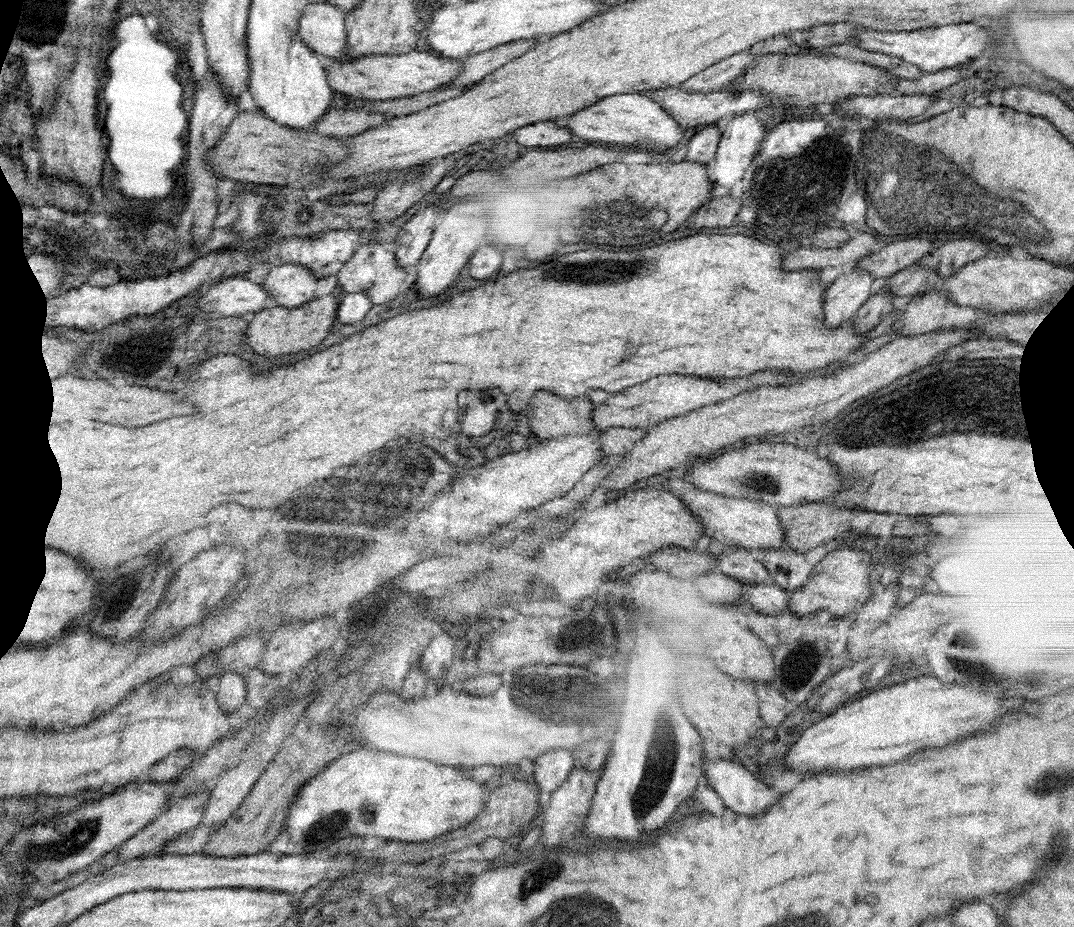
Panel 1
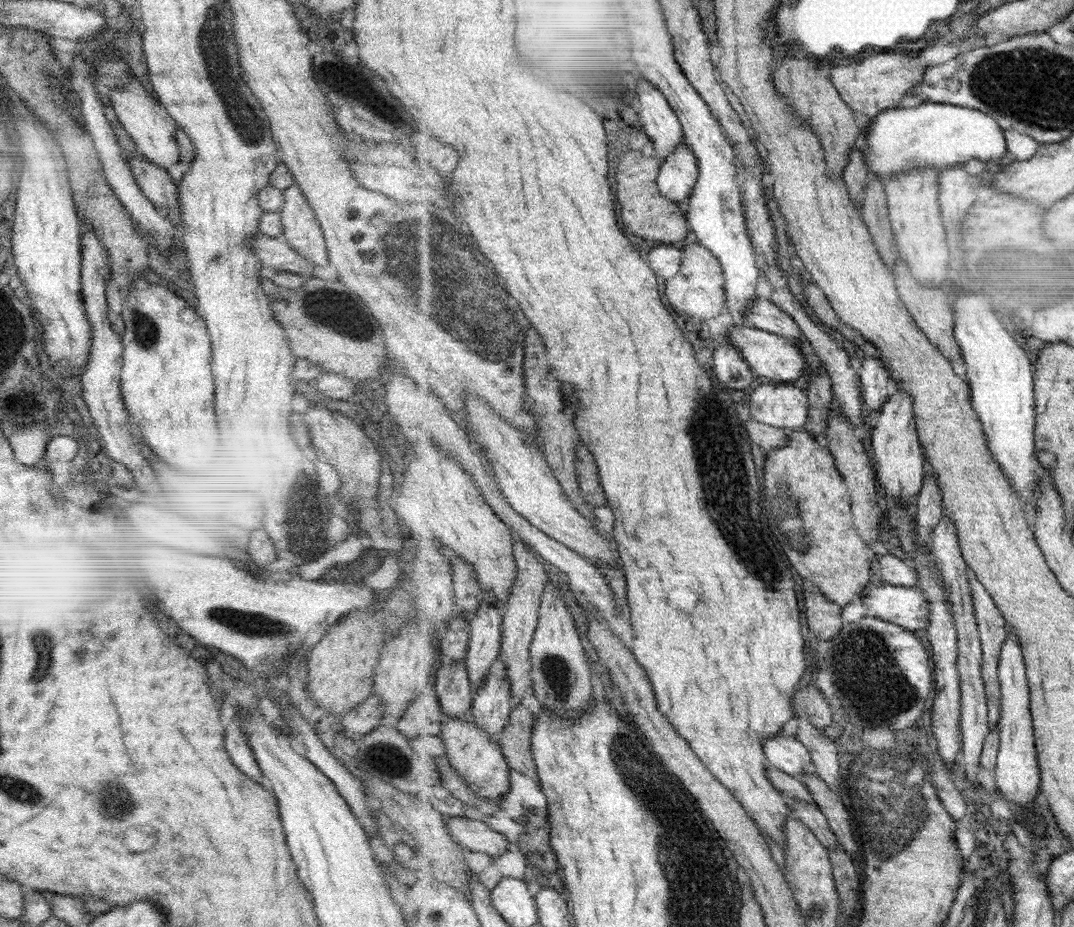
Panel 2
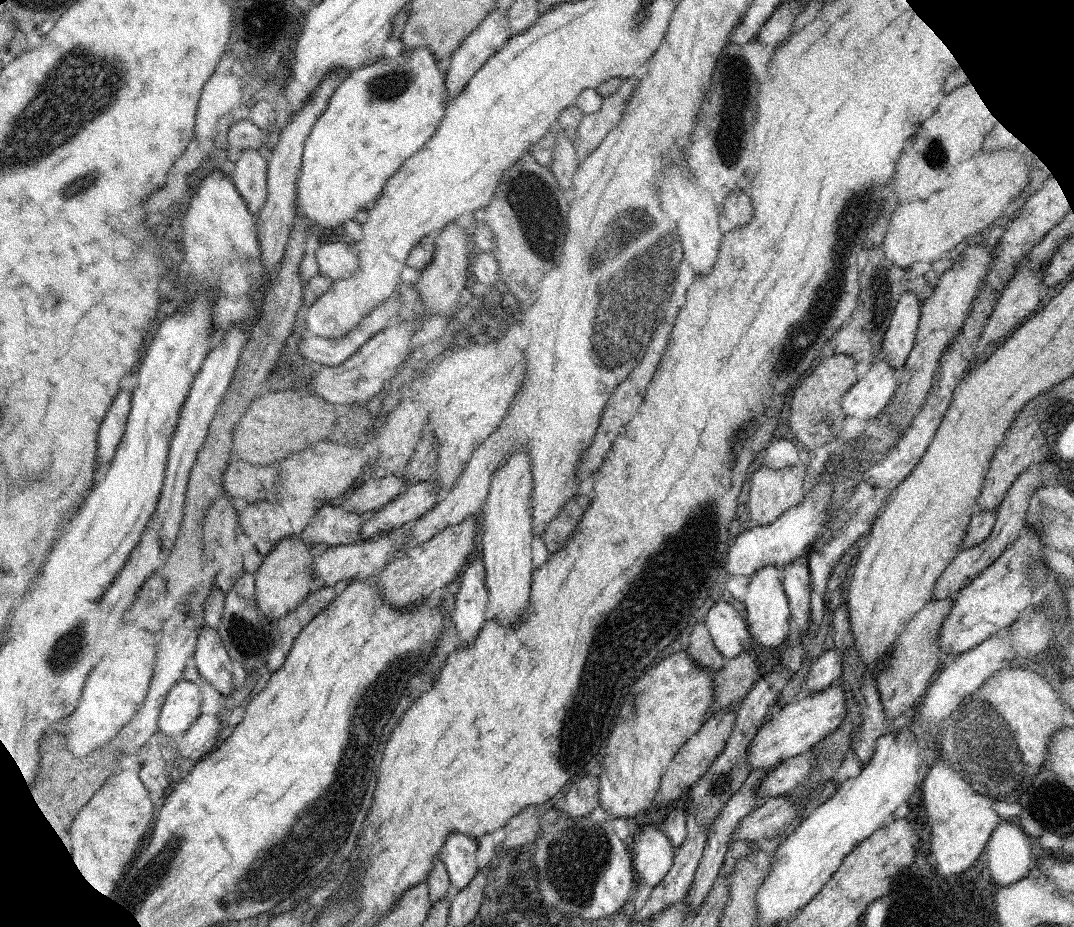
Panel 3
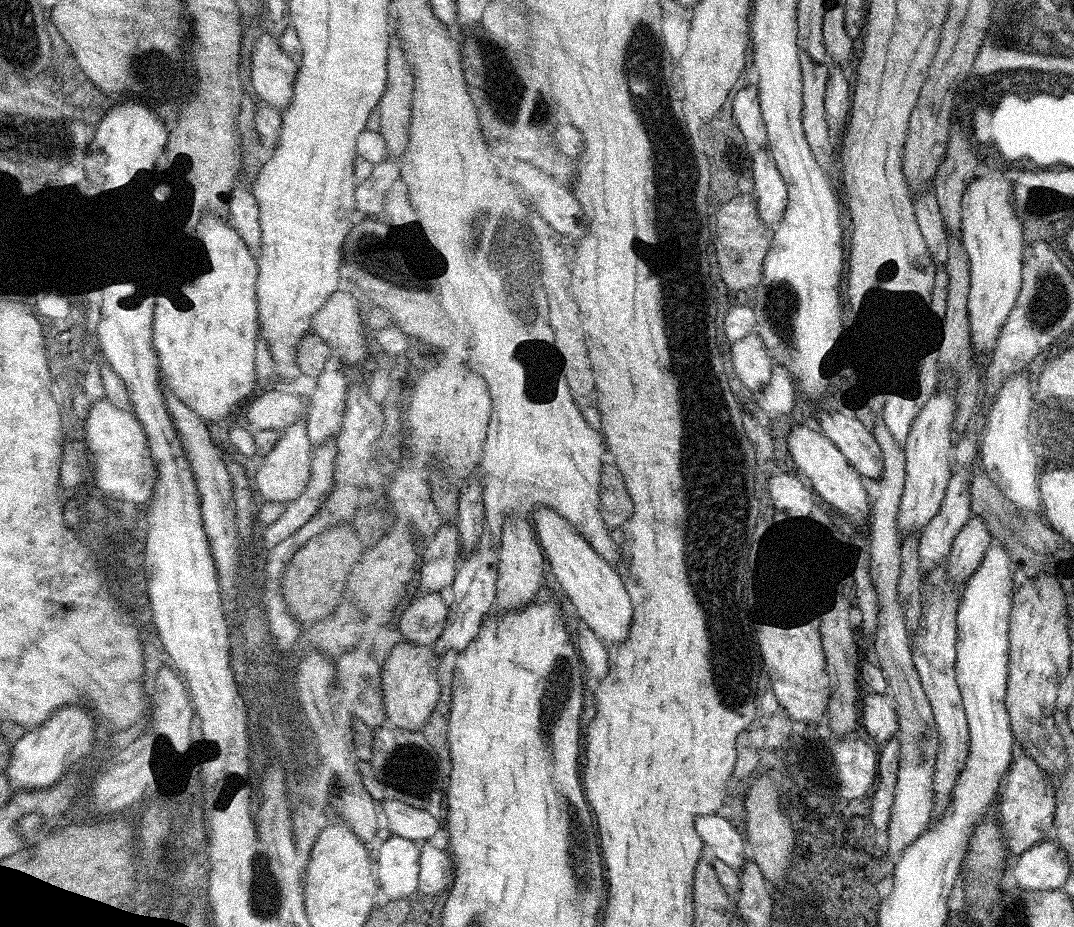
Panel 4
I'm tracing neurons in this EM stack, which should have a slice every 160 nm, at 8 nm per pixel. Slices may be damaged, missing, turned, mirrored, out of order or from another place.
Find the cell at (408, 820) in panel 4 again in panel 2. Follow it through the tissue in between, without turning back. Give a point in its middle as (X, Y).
(475, 835)

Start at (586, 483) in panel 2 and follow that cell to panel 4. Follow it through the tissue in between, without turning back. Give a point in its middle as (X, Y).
(617, 507)

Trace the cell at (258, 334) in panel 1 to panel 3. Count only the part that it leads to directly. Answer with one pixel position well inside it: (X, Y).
(815, 415)

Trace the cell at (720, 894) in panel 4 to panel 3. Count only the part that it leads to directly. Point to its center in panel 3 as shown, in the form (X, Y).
(407, 919)

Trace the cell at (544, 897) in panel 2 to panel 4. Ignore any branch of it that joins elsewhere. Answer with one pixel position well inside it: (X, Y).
(437, 875)

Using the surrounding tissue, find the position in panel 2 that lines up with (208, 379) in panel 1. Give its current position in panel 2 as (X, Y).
(572, 127)

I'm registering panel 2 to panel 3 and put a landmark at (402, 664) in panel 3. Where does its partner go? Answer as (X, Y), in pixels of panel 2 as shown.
(615, 692)

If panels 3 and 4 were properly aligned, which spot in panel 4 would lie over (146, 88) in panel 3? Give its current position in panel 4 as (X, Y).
(0, 391)

